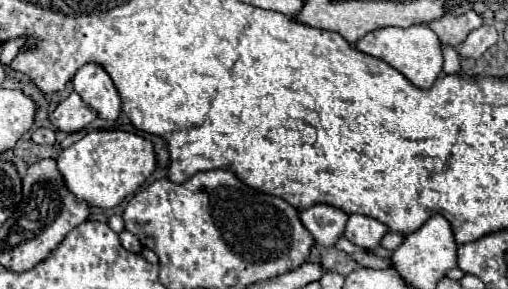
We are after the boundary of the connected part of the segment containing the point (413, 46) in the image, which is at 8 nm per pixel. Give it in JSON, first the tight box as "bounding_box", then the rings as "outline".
{"bounding_box":[355,24,443,88],"outline":[[[415,24],[409,28],[379,28],[369,32],[361,38],[361,42],[355,44],[357,50],[363,54],[375,56],[387,64],[391,64],[395,70],[399,70],[411,84],[417,88],[431,88],[435,78],[443,70],[443,56],[439,50],[439,38],[433,30],[429,30],[425,24]]]}

